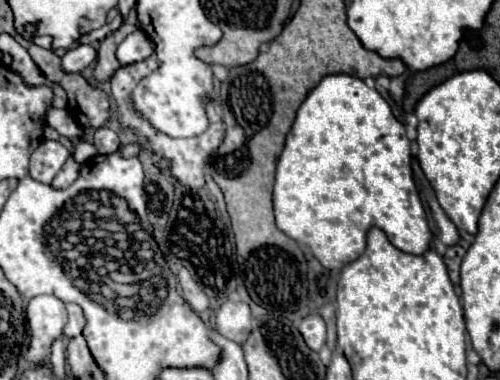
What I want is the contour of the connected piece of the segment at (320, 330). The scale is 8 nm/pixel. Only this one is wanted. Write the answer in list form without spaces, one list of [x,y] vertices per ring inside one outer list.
[[[318,313],[304,317],[298,329],[304,335],[304,341],[308,343],[310,349],[320,351],[320,347],[326,343],[326,323]]]

